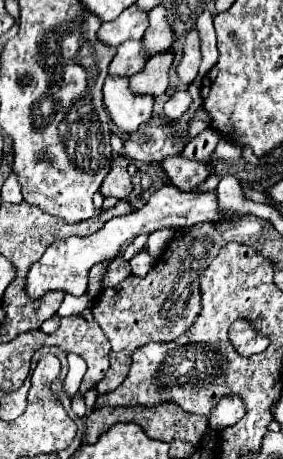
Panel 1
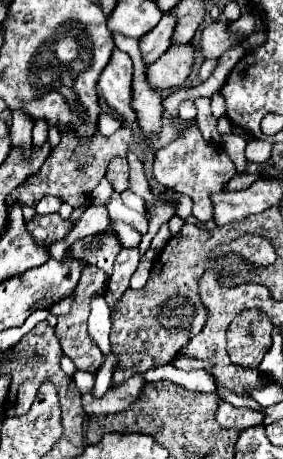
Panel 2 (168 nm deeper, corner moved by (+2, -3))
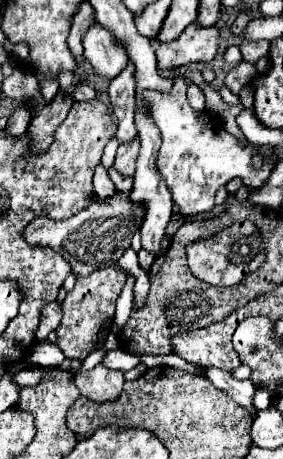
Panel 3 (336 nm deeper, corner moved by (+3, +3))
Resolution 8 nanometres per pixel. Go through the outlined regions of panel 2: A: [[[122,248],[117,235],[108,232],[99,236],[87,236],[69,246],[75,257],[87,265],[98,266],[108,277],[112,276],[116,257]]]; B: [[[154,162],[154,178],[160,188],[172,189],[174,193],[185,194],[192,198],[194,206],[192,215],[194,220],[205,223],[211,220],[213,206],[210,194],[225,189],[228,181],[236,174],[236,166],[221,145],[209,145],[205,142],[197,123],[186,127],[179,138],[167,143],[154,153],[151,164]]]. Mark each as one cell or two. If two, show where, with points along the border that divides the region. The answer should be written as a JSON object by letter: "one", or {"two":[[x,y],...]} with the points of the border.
{"A":"one","B":"one"}

